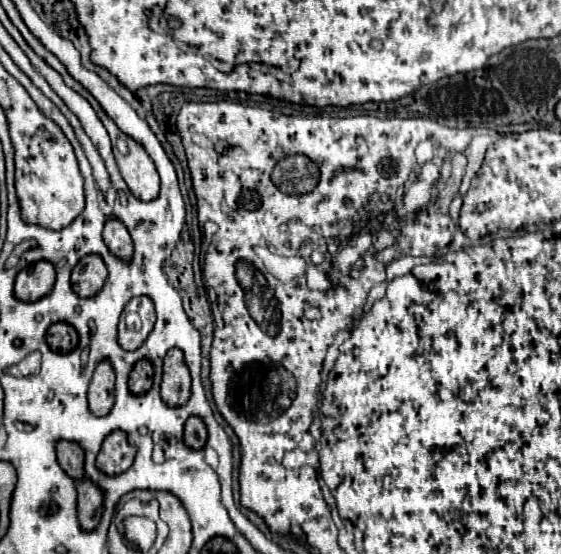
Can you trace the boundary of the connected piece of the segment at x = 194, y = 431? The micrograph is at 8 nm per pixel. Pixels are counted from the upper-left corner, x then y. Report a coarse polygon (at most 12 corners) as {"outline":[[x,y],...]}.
{"outline":[[197,416],[185,422],[185,444],[201,450],[207,442],[207,428]]}

